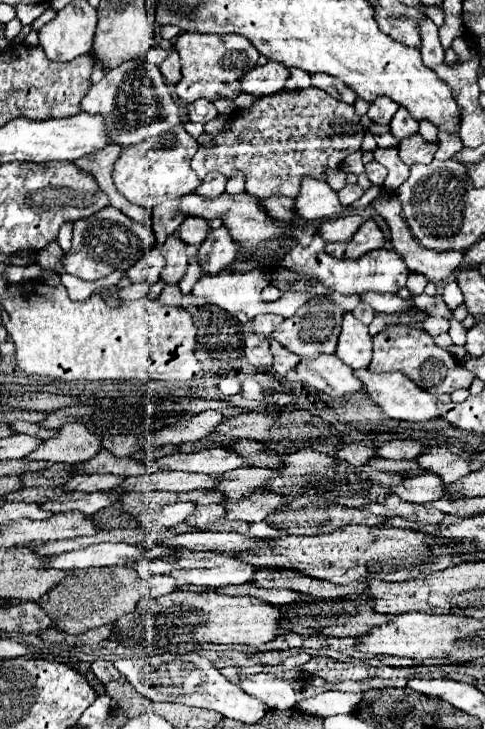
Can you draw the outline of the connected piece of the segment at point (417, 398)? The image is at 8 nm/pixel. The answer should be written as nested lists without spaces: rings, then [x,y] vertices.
[[[357,369],[355,377],[363,383],[363,389],[367,391],[367,395],[383,409],[383,413],[391,419],[403,419],[403,421],[429,421],[439,417],[439,409],[437,403],[449,401],[449,395],[435,395],[429,393],[425,389],[419,389],[417,385],[413,385],[413,381],[409,381],[403,373],[391,371],[391,373],[373,373],[371,369]]]

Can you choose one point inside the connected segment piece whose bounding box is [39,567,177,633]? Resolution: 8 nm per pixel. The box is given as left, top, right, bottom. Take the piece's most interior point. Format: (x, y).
(89, 599)

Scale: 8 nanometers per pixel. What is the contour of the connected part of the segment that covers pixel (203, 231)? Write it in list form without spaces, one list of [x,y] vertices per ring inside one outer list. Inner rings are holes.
[[[189,215],[179,227],[179,237],[189,245],[197,245],[199,247],[205,241],[205,237],[209,235],[209,231],[211,231],[211,227],[209,227],[207,219]]]

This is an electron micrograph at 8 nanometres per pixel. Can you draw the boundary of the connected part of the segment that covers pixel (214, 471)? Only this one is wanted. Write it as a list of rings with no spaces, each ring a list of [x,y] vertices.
[[[211,447],[211,449],[201,449],[193,453],[173,453],[167,457],[159,459],[161,465],[167,469],[177,469],[177,471],[191,471],[191,473],[207,473],[207,475],[223,475],[231,469],[237,467],[247,467],[247,459],[235,453],[233,449],[225,447]]]

